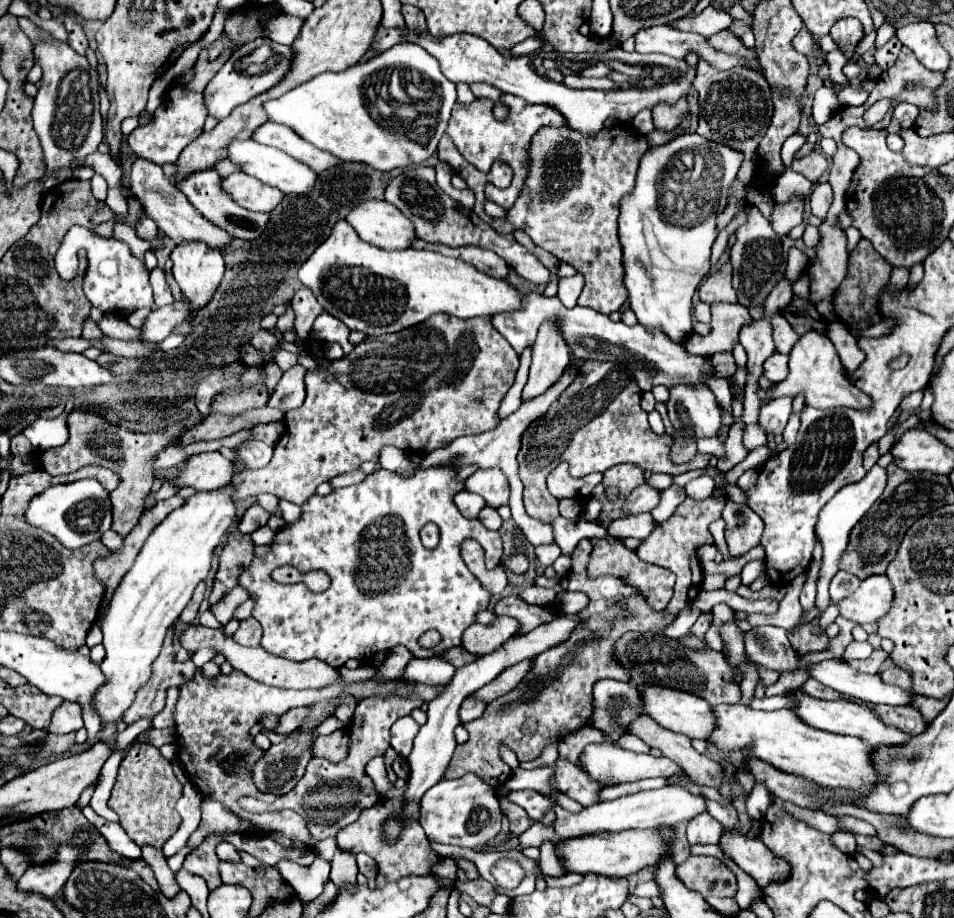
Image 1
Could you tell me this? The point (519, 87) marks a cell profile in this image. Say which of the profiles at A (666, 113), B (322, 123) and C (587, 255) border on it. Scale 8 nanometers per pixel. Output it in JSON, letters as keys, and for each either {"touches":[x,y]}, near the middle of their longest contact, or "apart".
{"A":{"touches":[667,104]},"B":{"touches":[434,58]},"C":{"touches":[582,131]}}

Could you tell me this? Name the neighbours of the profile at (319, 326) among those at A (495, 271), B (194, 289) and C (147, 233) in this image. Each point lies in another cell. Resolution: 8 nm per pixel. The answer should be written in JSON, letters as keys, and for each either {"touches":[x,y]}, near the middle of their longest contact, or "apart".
{"A":"apart","B":"apart","C":"apart"}

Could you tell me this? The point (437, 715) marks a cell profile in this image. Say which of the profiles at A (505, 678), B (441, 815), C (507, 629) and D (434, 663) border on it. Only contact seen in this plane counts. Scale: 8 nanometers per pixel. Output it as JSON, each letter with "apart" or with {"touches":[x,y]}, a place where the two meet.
{"A":{"touches":[496,676]},"B":{"touches":[424,794]},"C":{"touches":[499,646]},"D":{"touches":[451,678]}}

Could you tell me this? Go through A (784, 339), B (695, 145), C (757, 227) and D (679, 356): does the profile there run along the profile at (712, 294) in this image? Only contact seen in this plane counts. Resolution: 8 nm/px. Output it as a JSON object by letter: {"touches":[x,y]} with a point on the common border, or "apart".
{"A":"apart","B":{"touches":[701,281]},"C":{"touches":[731,279]},"D":"apart"}

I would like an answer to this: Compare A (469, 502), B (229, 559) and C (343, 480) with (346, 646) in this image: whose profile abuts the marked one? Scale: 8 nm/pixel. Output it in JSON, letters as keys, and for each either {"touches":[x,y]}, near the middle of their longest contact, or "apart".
{"A":{"touches":[458,508]},"B":{"touches":[245,570]},"C":{"touches":[349,484]}}

